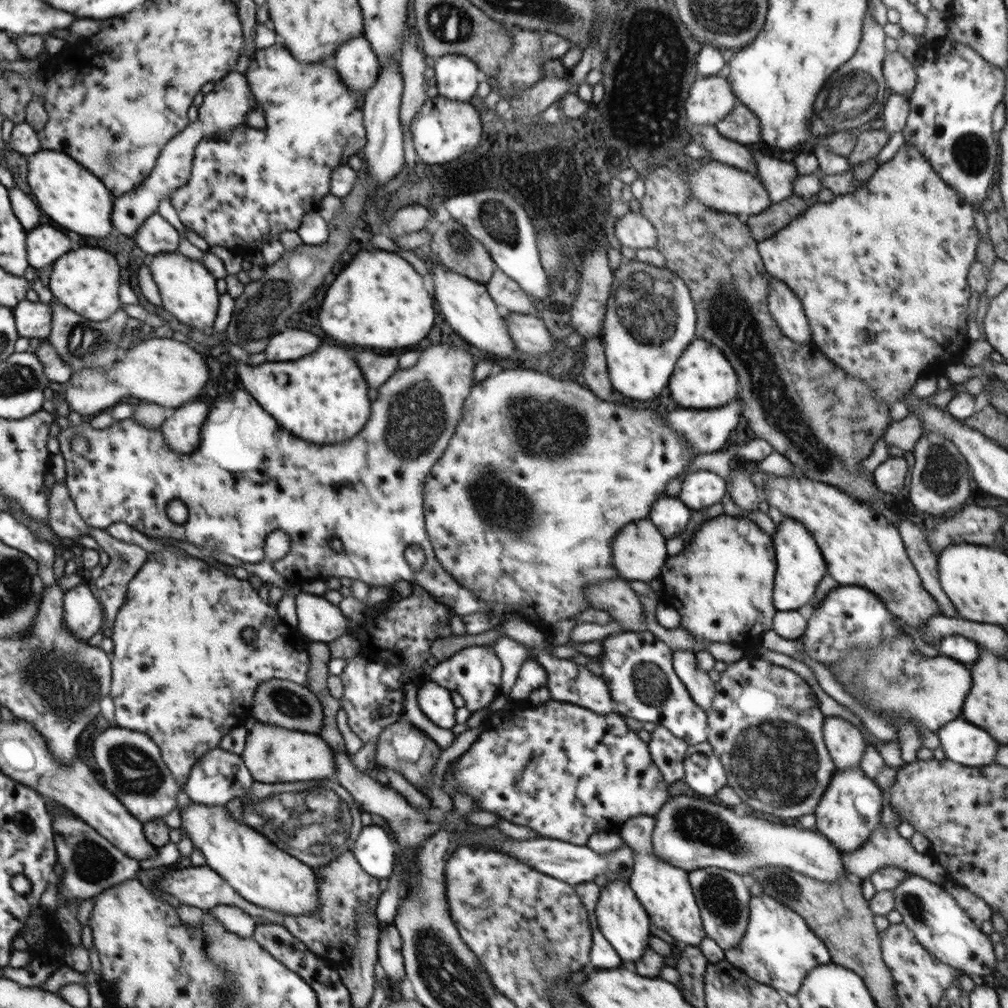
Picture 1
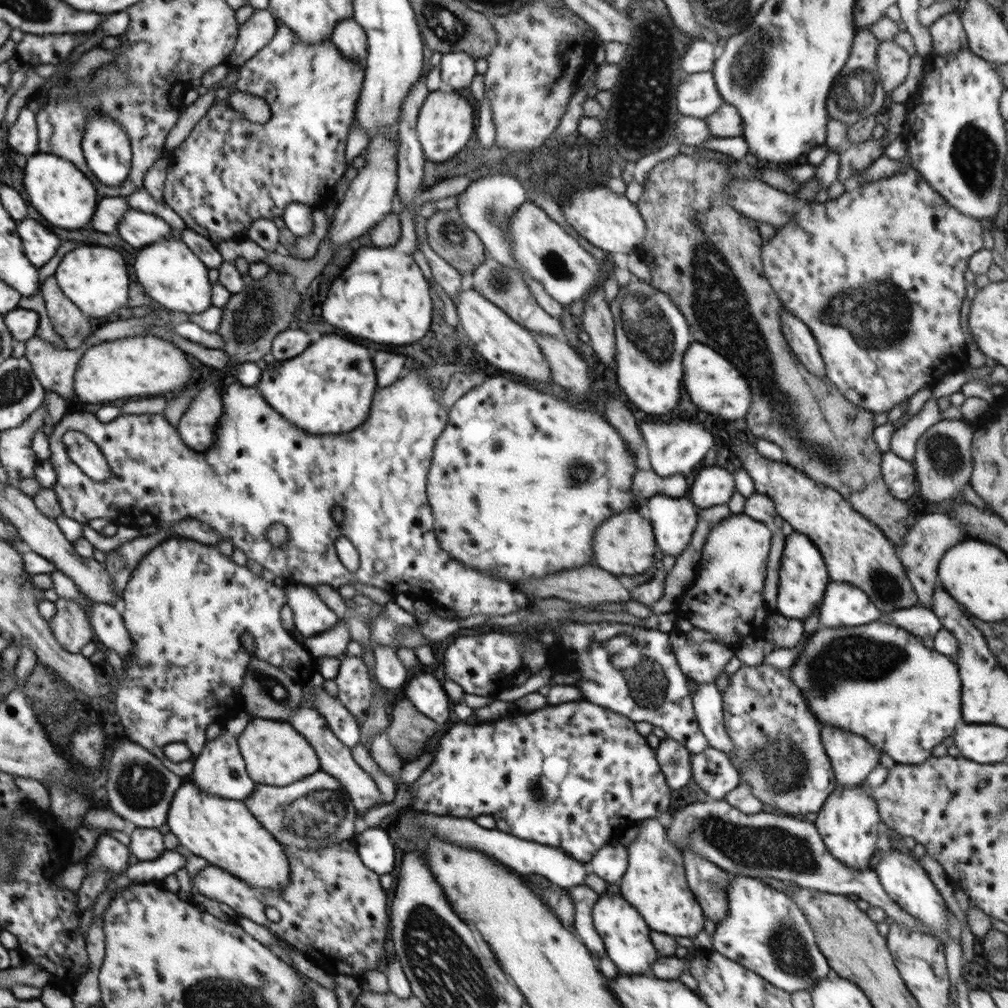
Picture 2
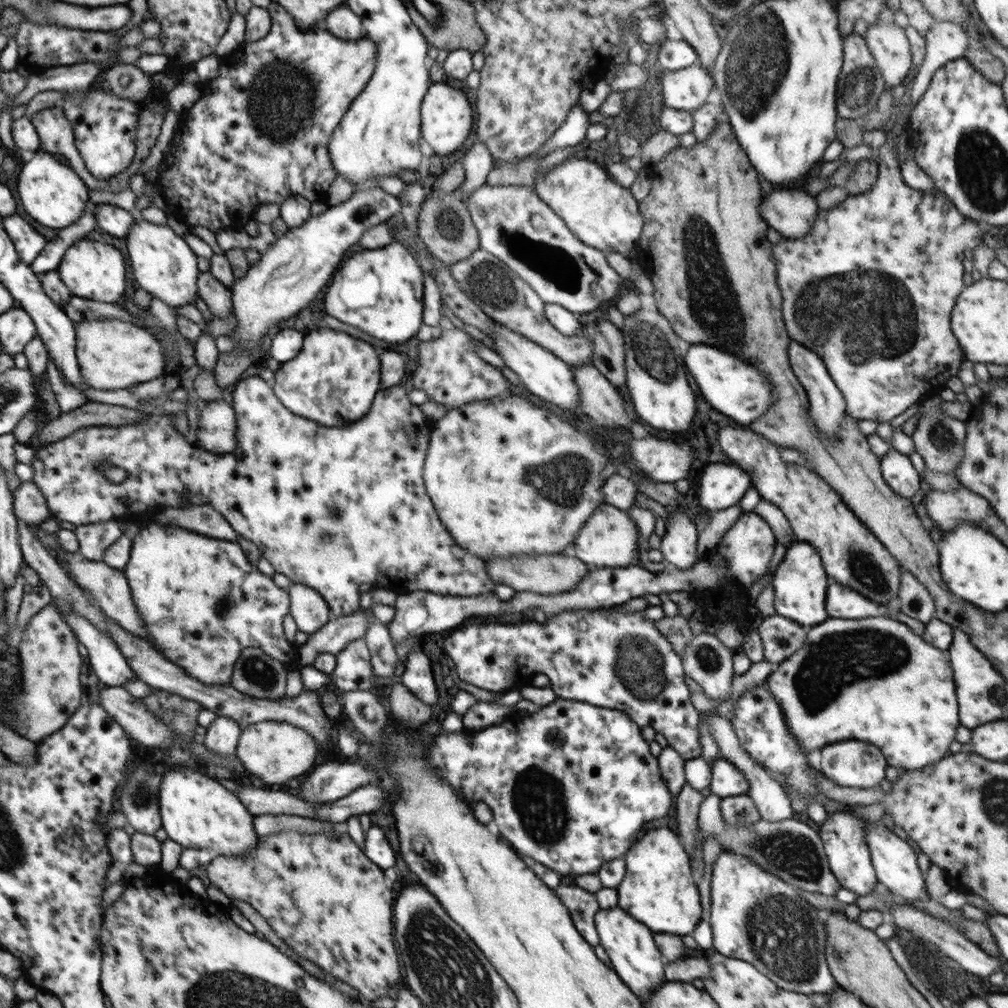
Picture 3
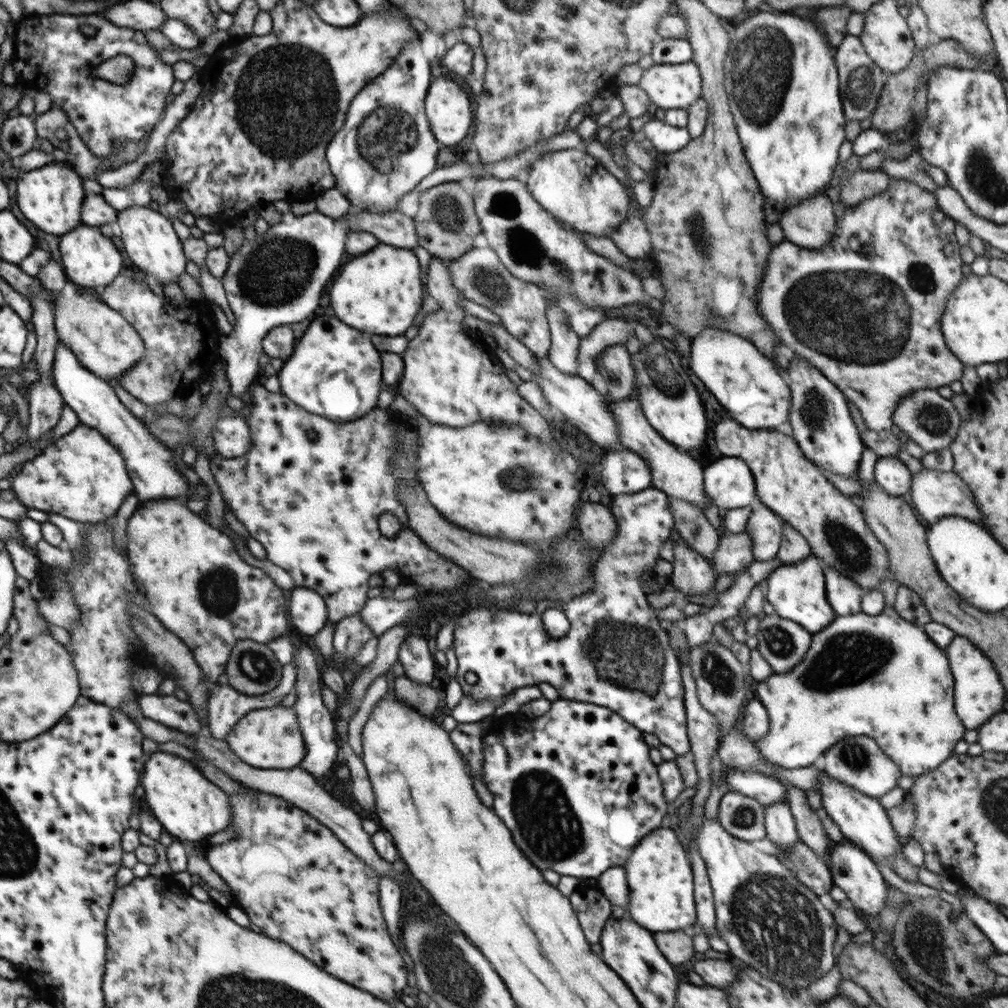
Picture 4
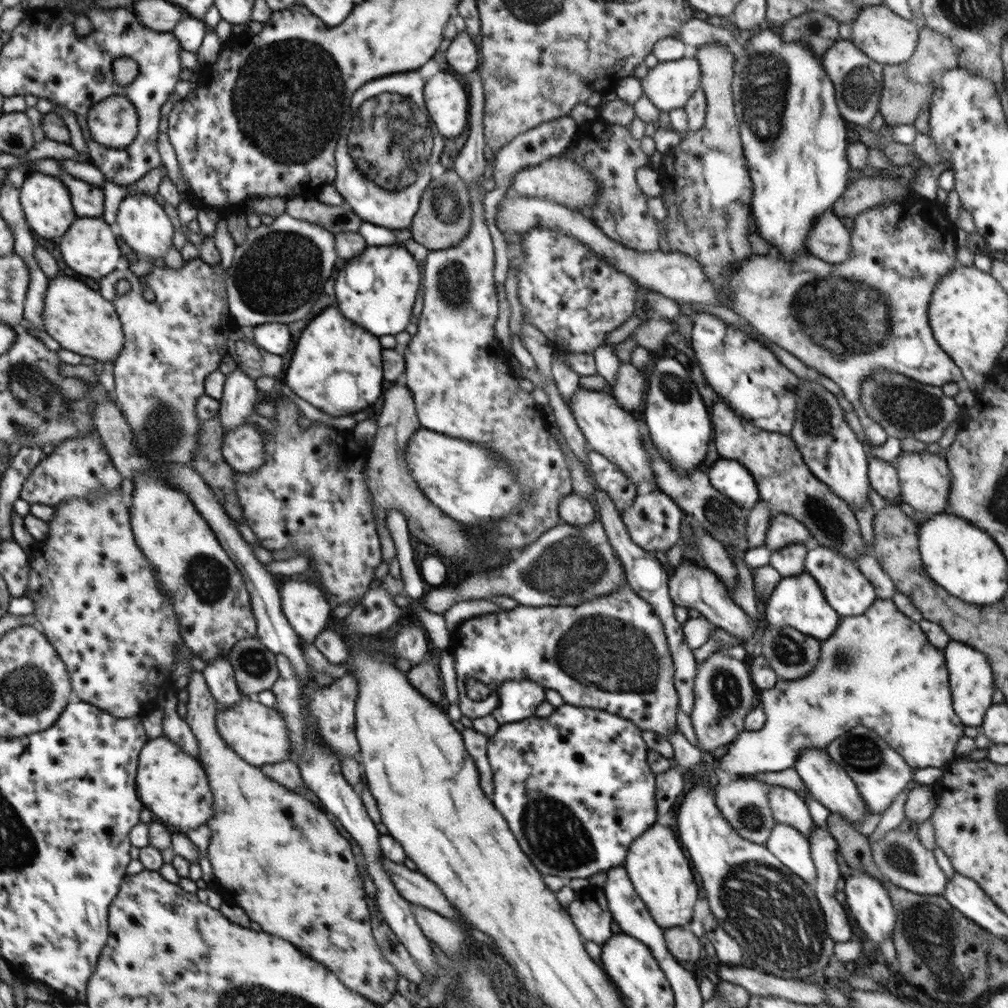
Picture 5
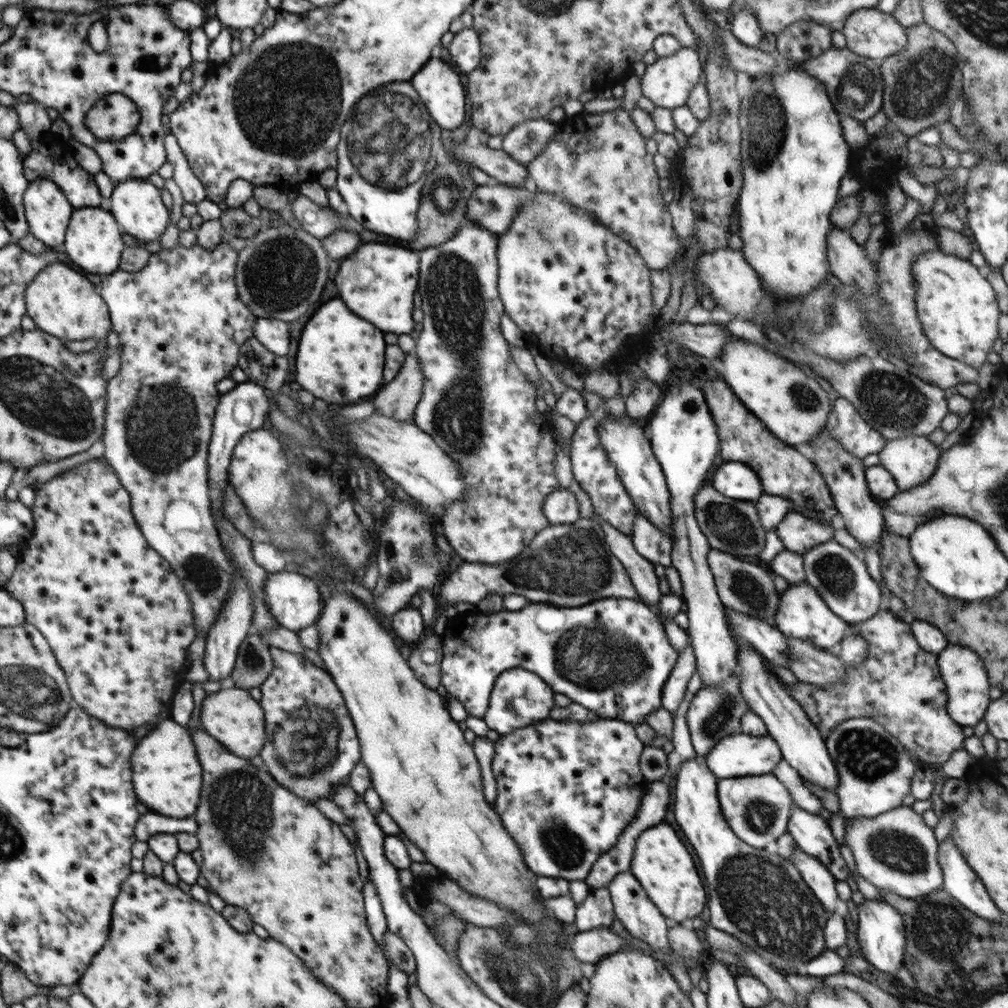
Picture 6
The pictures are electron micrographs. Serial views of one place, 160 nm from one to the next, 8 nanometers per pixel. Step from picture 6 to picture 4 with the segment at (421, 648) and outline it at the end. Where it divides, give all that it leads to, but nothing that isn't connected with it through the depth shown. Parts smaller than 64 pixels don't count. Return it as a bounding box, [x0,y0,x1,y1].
[393,676,438,716]

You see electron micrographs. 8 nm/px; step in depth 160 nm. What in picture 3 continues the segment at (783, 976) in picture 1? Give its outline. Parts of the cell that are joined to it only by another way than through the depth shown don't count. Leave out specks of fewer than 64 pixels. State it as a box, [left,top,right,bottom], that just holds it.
[711,850,838,995]

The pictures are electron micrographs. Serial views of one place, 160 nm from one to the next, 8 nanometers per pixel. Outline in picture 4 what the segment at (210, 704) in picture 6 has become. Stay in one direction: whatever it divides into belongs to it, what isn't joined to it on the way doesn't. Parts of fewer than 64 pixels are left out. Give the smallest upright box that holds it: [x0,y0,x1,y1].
[225,705,306,770]

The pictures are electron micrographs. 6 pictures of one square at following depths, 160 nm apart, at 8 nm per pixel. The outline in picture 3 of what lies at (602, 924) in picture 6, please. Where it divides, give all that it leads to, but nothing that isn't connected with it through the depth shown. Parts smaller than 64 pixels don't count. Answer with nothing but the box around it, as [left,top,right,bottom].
[555,883,600,947]

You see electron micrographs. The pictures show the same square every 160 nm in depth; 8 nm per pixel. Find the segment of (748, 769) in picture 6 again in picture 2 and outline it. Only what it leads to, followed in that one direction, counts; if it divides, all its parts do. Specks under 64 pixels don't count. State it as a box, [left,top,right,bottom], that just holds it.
[786,620,962,764]

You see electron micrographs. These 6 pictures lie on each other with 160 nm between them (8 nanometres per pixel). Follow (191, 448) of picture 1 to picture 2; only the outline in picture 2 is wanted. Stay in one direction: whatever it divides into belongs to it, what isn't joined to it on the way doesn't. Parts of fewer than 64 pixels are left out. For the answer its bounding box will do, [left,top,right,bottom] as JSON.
[176,379,223,451]

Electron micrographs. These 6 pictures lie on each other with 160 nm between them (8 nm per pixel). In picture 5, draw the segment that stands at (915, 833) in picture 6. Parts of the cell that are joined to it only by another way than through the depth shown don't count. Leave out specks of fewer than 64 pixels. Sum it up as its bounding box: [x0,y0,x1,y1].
[870,828,949,895]

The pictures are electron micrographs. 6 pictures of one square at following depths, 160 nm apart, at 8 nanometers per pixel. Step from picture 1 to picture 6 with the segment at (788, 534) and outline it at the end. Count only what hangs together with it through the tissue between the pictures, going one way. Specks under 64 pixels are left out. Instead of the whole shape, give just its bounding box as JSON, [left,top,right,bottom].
[775,580,850,649]

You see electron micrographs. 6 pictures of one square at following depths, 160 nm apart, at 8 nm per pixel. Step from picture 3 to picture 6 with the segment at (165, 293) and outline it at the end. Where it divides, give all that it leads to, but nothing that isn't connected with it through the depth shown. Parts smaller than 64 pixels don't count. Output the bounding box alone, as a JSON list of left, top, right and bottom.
[110,178,168,242]

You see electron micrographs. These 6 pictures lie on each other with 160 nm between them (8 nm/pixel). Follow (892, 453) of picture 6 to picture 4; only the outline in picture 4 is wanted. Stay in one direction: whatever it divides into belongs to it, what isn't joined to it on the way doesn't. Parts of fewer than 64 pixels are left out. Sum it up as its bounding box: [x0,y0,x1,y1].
[912,466,983,526]

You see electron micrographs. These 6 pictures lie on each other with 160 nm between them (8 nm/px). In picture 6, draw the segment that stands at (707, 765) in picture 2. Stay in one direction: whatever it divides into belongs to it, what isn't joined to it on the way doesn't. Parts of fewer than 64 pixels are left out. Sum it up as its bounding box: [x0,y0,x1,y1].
[787,805,850,881]

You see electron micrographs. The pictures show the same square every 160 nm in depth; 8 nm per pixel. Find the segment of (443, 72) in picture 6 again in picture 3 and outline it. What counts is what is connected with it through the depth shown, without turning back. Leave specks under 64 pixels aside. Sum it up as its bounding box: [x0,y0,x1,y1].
[421,83,472,154]

